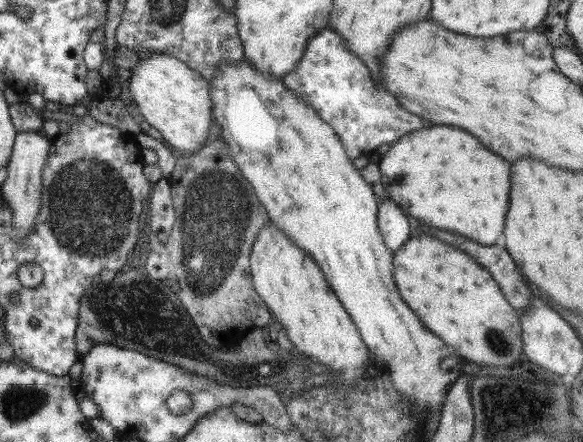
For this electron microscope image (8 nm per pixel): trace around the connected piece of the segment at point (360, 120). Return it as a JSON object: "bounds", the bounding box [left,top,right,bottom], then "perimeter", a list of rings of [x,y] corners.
{"bounds":[281,28,431,159],"perimeter":[[[325,28],[323,34],[309,40],[296,69],[281,80],[287,90],[303,100],[319,119],[333,129],[349,159],[368,157],[381,144],[391,146],[403,134],[431,126],[403,110],[399,102],[385,92],[381,75],[375,81],[359,58],[347,50],[343,38],[331,28]]]}

